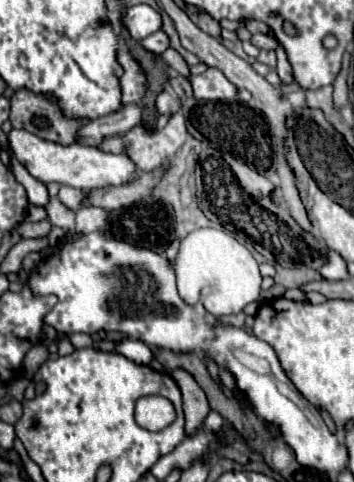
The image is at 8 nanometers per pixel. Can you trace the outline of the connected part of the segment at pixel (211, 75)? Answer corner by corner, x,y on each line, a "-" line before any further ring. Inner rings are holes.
208,68
204,74
190,78
190,82
194,98
198,101
238,101
238,88
232,82
228,82
228,78
222,72
216,72
216,68

